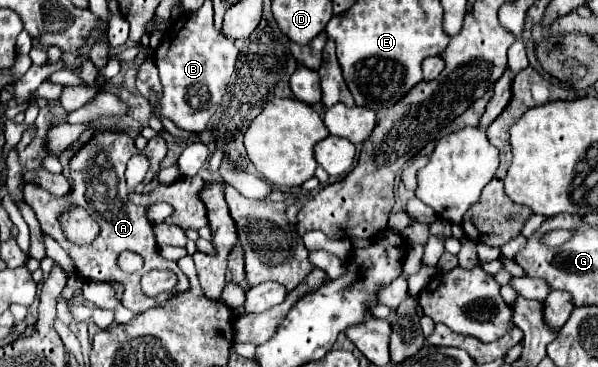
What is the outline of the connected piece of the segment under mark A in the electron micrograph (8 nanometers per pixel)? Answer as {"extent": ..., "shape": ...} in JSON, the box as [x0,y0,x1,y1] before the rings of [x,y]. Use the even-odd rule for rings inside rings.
{"extent":[24,129,180,313],"shape":[[[108,129],[108,131],[94,131],[92,139],[88,143],[84,143],[74,157],[70,159],[70,177],[72,177],[72,189],[70,193],[56,197],[52,193],[42,191],[38,185],[34,183],[26,183],[24,187],[24,199],[26,203],[34,209],[36,219],[40,221],[40,227],[46,235],[54,237],[64,251],[70,255],[70,259],[74,261],[74,267],[78,271],[80,277],[90,279],[90,281],[110,281],[110,283],[122,283],[124,285],[124,297],[122,297],[122,305],[134,313],[142,313],[148,311],[150,307],[158,307],[160,303],[168,301],[168,299],[150,299],[142,293],[140,289],[140,273],[124,273],[118,269],[116,259],[122,251],[134,251],[138,255],[144,257],[144,269],[142,271],[150,271],[150,269],[172,269],[172,271],[180,271],[178,265],[174,261],[166,261],[162,255],[158,255],[158,245],[152,233],[152,223],[146,217],[146,207],[136,207],[132,201],[128,201],[126,197],[126,181],[124,181],[124,171],[126,171],[126,163],[132,155],[136,153],[146,153],[146,157],[150,159],[150,169],[146,179],[136,187],[136,191],[142,191],[146,183],[150,183],[158,171],[160,171],[160,163],[168,153],[166,141],[162,137],[158,139],[150,139],[144,147],[144,151],[138,151],[138,147],[134,145],[134,139],[120,129]],[[68,205],[80,205],[84,207],[98,223],[100,223],[100,237],[90,243],[90,245],[74,245],[70,243],[64,233],[60,231],[58,225],[58,215],[62,213],[62,209],[66,209]]]}

